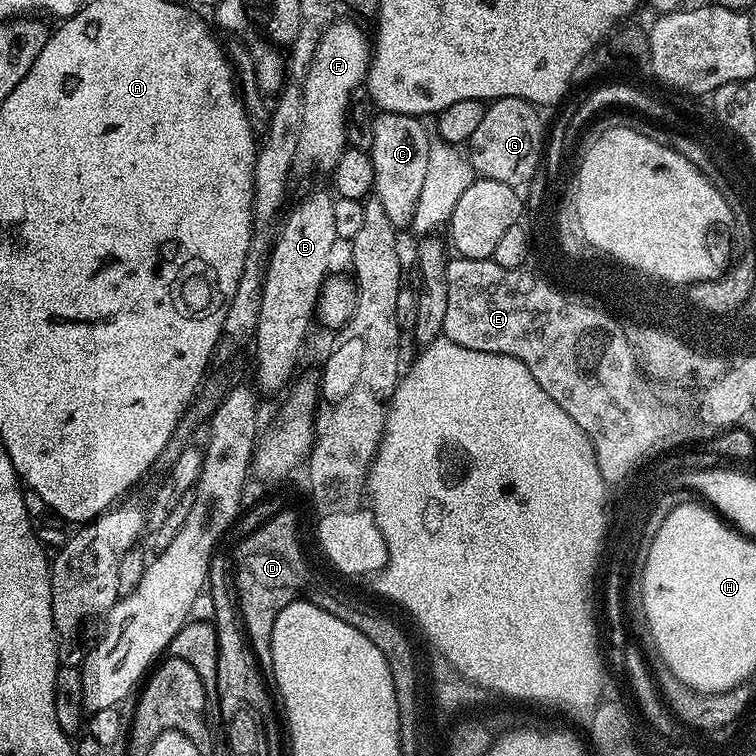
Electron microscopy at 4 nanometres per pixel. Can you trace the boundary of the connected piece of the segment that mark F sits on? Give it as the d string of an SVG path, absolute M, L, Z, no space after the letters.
M341 19L332 23L322 36L311 57L304 86L304 109L300 141L297 144L299 159L321 164L330 170L346 147L345 125L349 122L349 107L357 93L356 87L365 83L370 67L370 40L356 24Z

